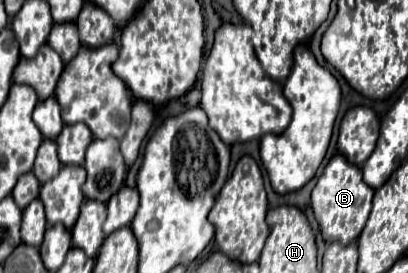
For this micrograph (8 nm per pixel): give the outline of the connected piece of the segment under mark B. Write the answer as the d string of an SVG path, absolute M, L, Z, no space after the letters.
M335 154L329 164L325 166L323 174L319 176L313 192L311 192L311 206L315 212L315 220L321 226L321 234L325 242L341 242L349 244L357 240L361 234L369 212L371 212L371 200L375 190L367 186L361 178L361 168L351 164L343 154Z

